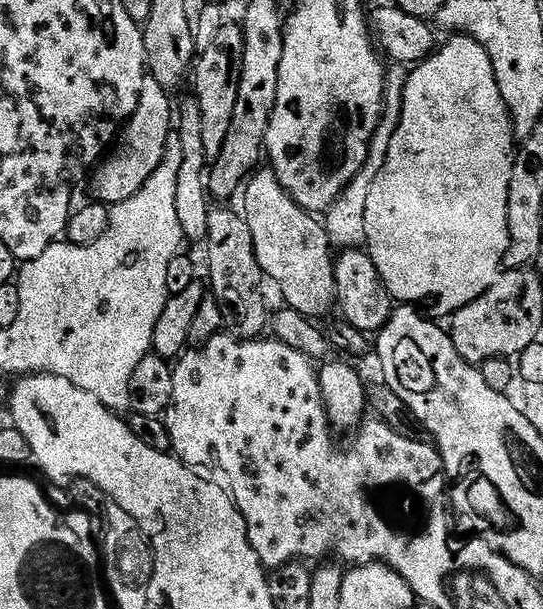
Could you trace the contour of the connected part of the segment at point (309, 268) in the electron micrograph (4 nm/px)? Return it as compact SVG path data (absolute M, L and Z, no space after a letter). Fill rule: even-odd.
M258 168L248 178L243 189L244 195L245 209L243 208L243 216L247 227L251 227L253 250L259 259L259 267L268 280L270 277L281 288L281 293L285 296L284 304L310 319L318 319L317 317L323 316L324 313L324 317L332 314L337 303L335 271L333 270L335 250L329 244L329 236L324 224L308 209L304 209L295 201L293 196L285 190L283 183L279 183L279 179L273 173L272 168Z

